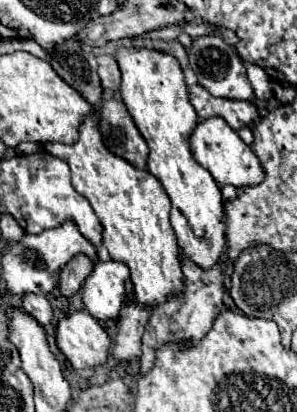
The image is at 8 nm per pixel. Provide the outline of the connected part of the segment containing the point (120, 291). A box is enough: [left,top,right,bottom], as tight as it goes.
[83,262,133,320]

